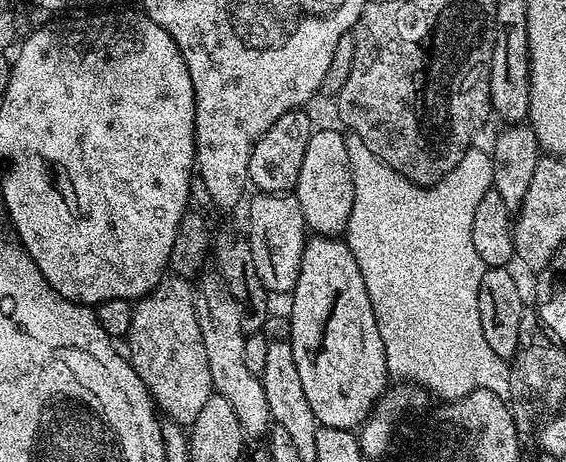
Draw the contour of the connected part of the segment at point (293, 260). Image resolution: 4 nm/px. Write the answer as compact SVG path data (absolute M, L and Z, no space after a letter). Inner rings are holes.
M259 192L251 200L251 209L247 212L247 229L245 235L253 250L253 266L257 266L257 278L261 278L268 293L295 291L295 283L301 274L301 258L305 254L305 246L309 239L309 229L305 222L305 214L301 214L301 202L297 202L294 194L285 192Z

